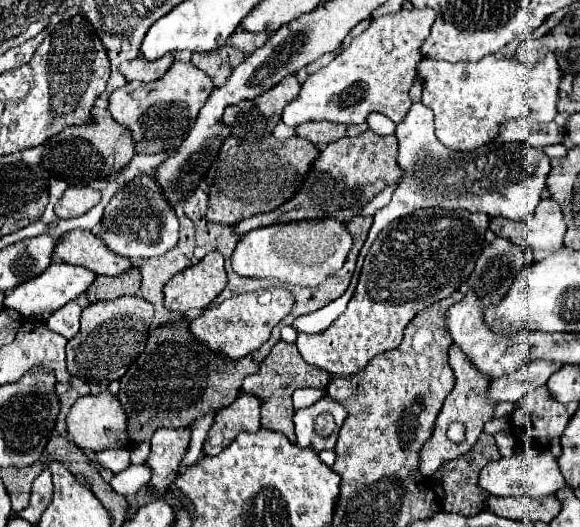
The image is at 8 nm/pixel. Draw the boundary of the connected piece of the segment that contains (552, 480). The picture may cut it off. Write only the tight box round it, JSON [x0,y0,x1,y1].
[480,448,564,496]

